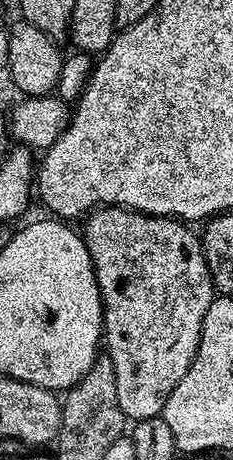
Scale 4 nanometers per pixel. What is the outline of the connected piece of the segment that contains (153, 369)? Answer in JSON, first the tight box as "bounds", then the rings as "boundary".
{"bounds":[82,207,214,423],"boundary":[[[123,207],[91,210],[84,223],[82,236],[90,251],[100,298],[104,300],[102,341],[106,355],[114,363],[118,407],[122,407],[125,418],[132,423],[159,417],[163,414],[166,399],[170,399],[170,391],[178,387],[194,359],[200,342],[202,319],[206,319],[206,311],[214,296],[201,238],[197,234],[195,237],[185,222],[174,217],[151,217],[149,213],[136,213]]]}

